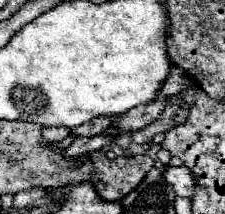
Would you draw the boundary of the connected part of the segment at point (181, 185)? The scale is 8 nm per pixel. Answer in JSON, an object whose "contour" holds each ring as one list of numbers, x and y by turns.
{"contour":[[167,166,165,172,163,172,163,180,173,186,177,196,187,196,187,198,193,196,195,186,193,186,191,172,187,172,187,166,179,166,179,168]]}

